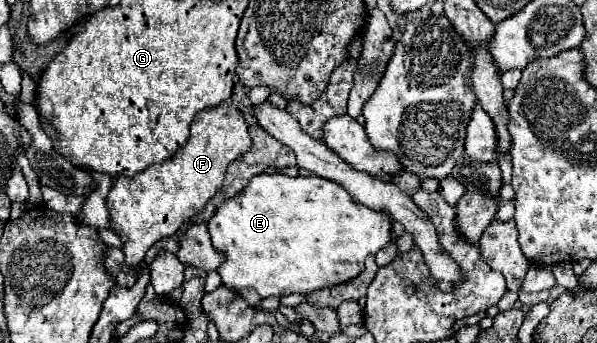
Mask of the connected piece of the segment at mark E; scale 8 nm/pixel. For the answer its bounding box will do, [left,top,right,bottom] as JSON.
[208,173,394,299]

